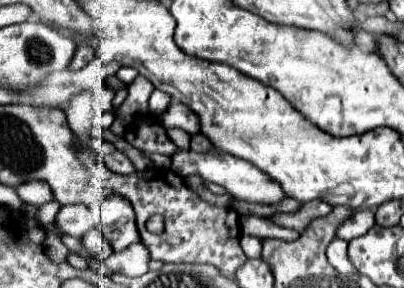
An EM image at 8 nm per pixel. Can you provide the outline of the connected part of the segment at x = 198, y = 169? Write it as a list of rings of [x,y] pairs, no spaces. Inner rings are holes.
[[[179,151],[173,157],[173,167],[175,173],[189,177],[189,175],[199,175],[205,183],[217,183],[223,185],[227,189],[229,195],[249,201],[249,203],[279,203],[285,199],[283,191],[279,189],[277,183],[271,183],[267,179],[267,175],[263,175],[257,167],[253,167],[251,163],[233,157],[229,153],[217,151],[217,153],[195,153],[195,151]]]

